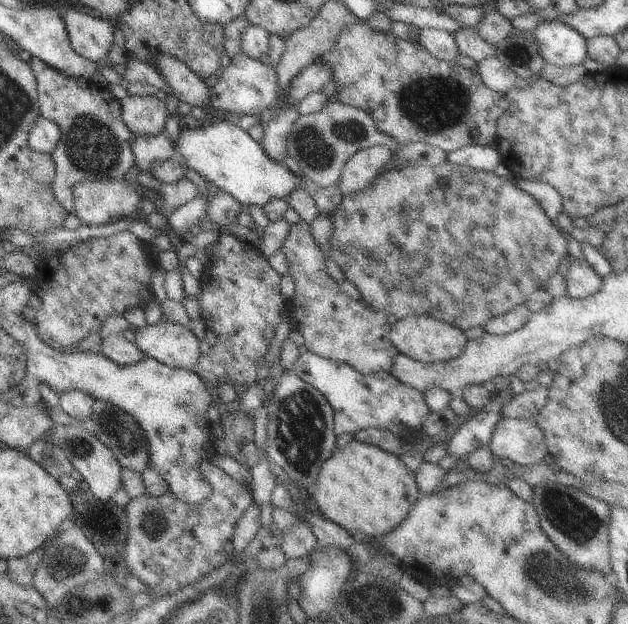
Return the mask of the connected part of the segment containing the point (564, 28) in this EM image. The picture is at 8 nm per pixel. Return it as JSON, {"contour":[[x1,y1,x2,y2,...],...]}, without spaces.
{"contour":[[560,19,540,20,533,29,533,43,546,64,564,66,584,65,588,57,587,39]]}

